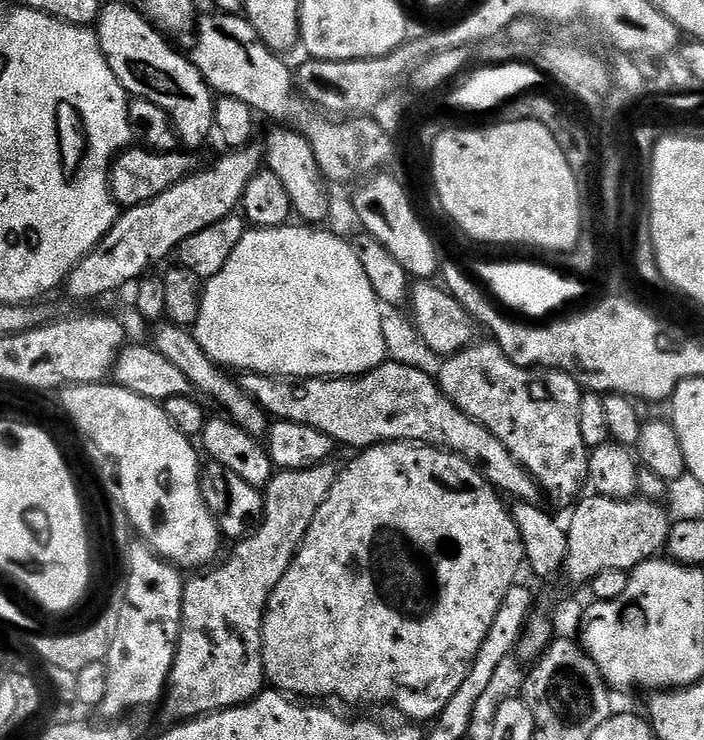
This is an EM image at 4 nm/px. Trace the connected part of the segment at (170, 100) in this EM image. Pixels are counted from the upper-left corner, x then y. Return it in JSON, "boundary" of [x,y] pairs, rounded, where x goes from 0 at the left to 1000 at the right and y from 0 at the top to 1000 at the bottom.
{"boundary":[[[176,3],[176,5],[149,4],[143,9],[142,23],[136,26],[134,42],[142,54],[142,66],[156,89],[156,95],[162,95],[168,111],[173,111],[183,131],[200,130],[219,138],[219,143],[230,143],[230,149],[236,149],[241,154],[250,172],[250,180],[256,184],[256,193],[263,201],[278,203],[273,200],[287,199],[294,192],[295,182],[303,182],[307,170],[304,165],[307,135],[301,120],[295,118],[284,96],[273,86],[271,80],[263,72],[260,76],[259,72],[249,70],[239,61],[243,58],[222,42],[222,36],[182,3]]]}

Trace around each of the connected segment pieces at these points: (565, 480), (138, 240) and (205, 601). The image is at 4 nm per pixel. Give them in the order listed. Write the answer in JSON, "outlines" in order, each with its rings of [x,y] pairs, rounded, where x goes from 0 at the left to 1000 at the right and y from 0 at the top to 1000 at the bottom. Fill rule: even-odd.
{"outlines":[[[[703,462],[682,464],[666,465],[626,491],[625,526],[648,551],[690,576],[730,614],[733,623],[767,653],[777,674],[780,670],[790,681],[811,682],[835,654],[838,608],[827,597],[821,572],[824,518],[794,497],[743,497],[724,489]]],[[[354,197],[324,203],[317,207],[320,211],[314,216],[307,216],[301,227],[286,226],[273,232],[259,246],[241,251],[241,257],[230,257],[224,268],[213,273],[202,273],[189,281],[178,281],[166,291],[162,305],[134,332],[128,343],[122,343],[105,359],[105,365],[91,380],[89,393],[97,393],[97,400],[102,405],[136,405],[141,400],[153,400],[158,395],[165,395],[169,389],[192,385],[212,366],[214,357],[222,357],[226,351],[233,351],[249,342],[250,334],[270,316],[281,316],[281,311],[293,311],[304,300],[315,295],[331,291],[341,280],[341,269],[349,257],[349,246],[369,231],[372,226],[372,205],[368,199]]],[[[472,624],[447,627],[435,635],[393,636],[379,659],[374,661],[375,699],[366,712],[347,728],[334,731],[324,753],[320,750],[305,765],[274,777],[278,778],[274,784],[263,782],[256,861],[250,869],[247,897],[239,911],[236,939],[230,946],[246,974],[266,976],[281,968],[311,962],[315,957],[339,957],[342,951],[357,951],[364,941],[376,934],[375,874],[369,853],[375,849],[381,809],[395,786],[401,786],[401,776],[412,770],[412,759],[418,759],[420,745],[440,716],[440,705],[446,705],[446,695],[452,695],[457,678],[463,678],[479,642],[479,628],[472,628]]]]}

